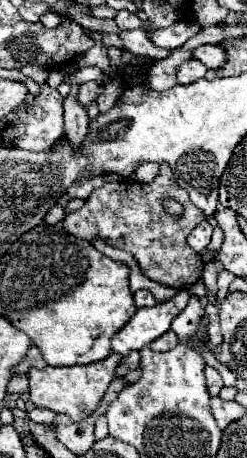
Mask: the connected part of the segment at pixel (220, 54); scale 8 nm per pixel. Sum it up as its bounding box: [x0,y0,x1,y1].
[193,45,227,69]

